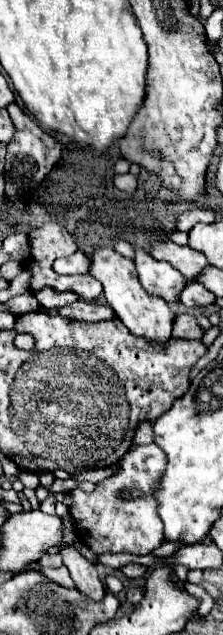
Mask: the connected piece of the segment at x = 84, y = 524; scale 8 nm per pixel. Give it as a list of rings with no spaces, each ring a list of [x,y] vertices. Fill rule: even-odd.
[[[144,444],[130,448],[122,460],[120,468],[114,476],[96,484],[92,492],[84,492],[82,488],[70,490],[72,506],[70,516],[76,524],[76,532],[94,554],[150,554],[154,548],[162,544],[162,520],[156,514],[156,502],[152,498],[154,482],[162,476],[166,466],[166,454],[156,444]],[[126,490],[128,498],[122,498],[120,492]]]

